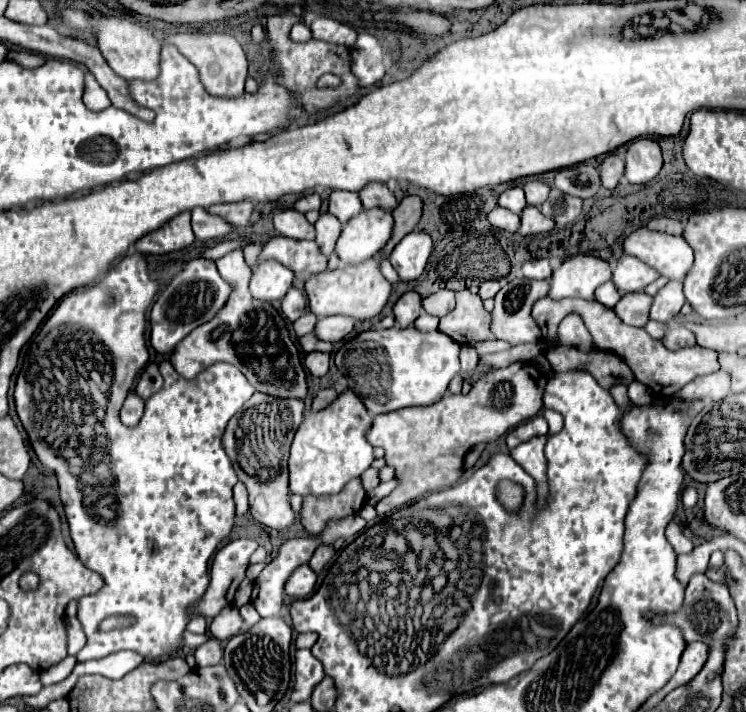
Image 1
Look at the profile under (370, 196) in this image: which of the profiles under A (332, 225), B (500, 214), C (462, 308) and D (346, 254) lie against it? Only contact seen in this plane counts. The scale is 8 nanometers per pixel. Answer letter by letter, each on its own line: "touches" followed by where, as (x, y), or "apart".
A: apart
B: apart
C: apart
D: touches (378, 206)

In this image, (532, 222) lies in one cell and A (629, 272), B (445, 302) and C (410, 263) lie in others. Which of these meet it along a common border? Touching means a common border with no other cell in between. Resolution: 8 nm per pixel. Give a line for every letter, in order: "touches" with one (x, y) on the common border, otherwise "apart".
A: apart
B: apart
C: apart

